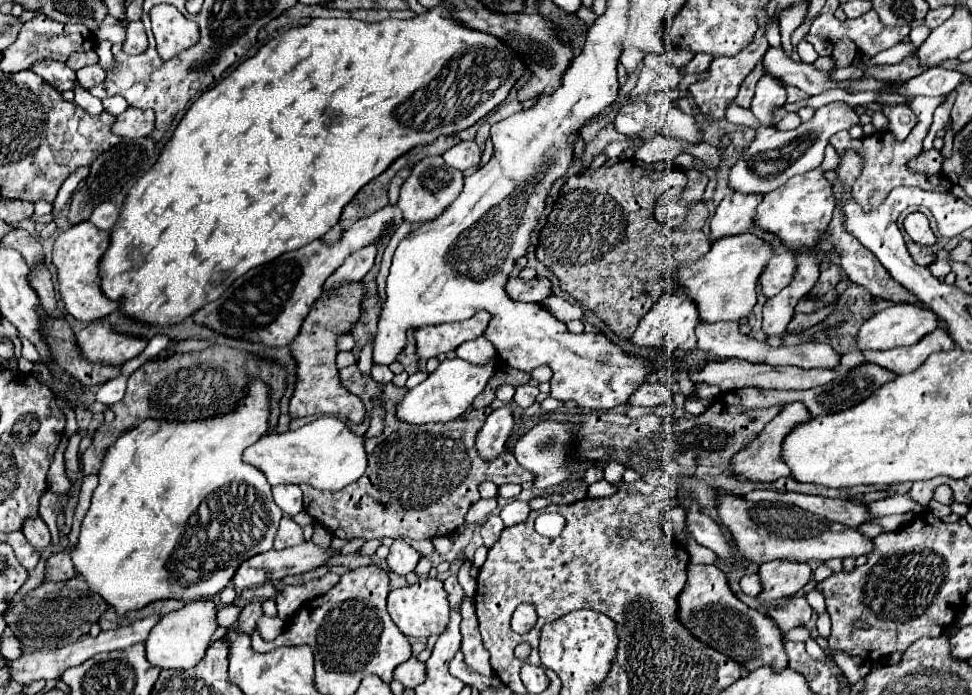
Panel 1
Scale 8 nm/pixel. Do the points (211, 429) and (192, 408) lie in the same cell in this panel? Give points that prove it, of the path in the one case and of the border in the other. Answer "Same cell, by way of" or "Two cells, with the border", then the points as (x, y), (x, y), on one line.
Two cells, with the border (140, 424), (140, 422), (149, 419), (181, 423), (195, 422), (209, 420), (215, 417), (231, 414), (241, 404), (241, 401), (246, 397), (247, 387)

